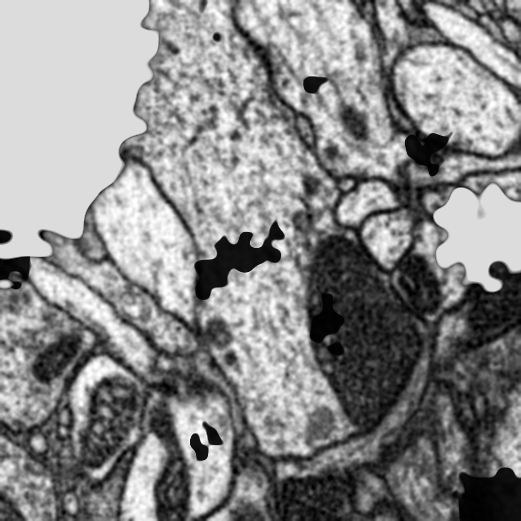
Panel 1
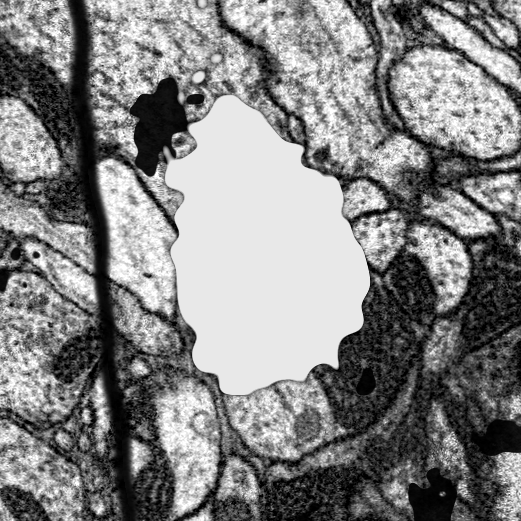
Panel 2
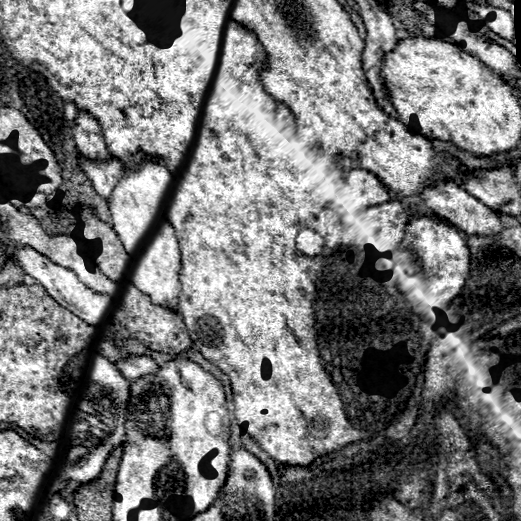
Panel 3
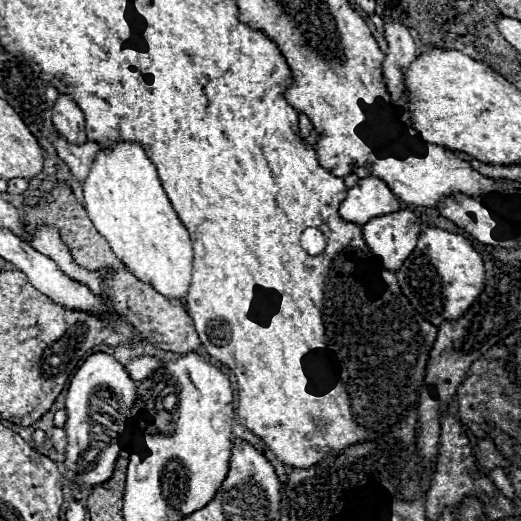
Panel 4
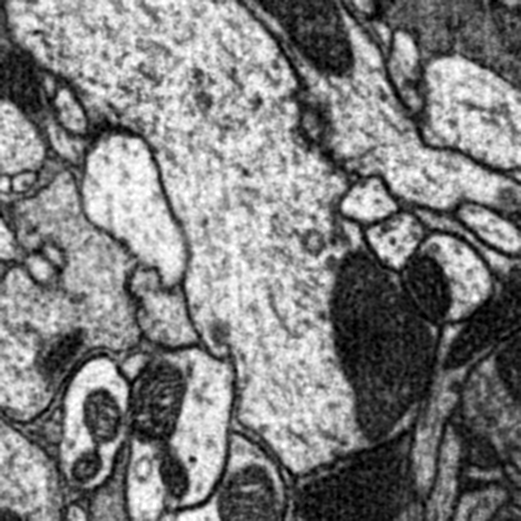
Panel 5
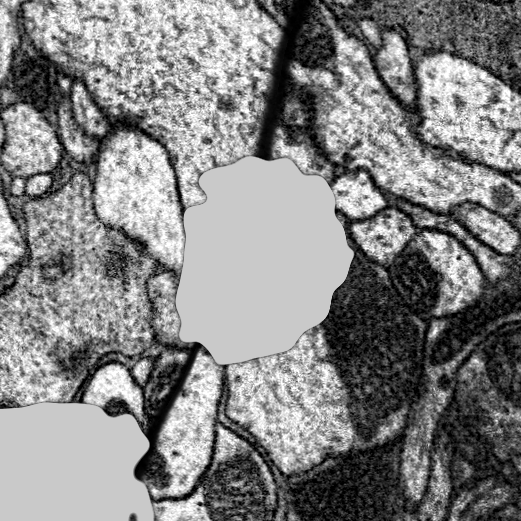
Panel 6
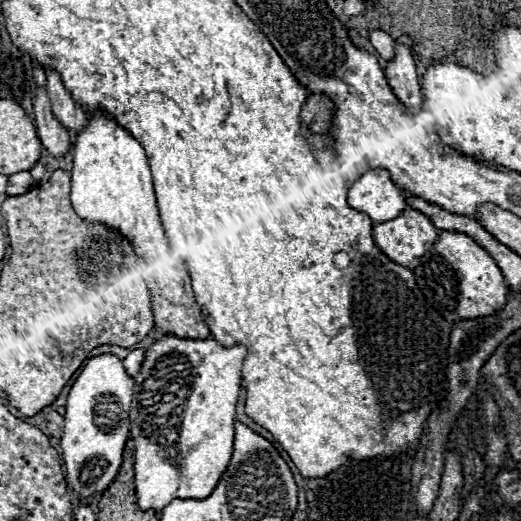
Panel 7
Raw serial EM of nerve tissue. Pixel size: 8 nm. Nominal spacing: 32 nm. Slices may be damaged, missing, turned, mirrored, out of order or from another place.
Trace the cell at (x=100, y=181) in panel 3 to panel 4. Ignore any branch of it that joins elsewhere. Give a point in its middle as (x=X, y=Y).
(x=79, y=157)

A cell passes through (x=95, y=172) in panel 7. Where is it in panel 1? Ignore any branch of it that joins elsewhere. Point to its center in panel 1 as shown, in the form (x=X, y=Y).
(x=146, y=238)

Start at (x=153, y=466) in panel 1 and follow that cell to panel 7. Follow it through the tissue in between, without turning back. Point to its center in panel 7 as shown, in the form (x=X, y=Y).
(x=178, y=457)

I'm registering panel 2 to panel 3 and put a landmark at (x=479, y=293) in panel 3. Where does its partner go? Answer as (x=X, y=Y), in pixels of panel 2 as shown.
(x=485, y=301)

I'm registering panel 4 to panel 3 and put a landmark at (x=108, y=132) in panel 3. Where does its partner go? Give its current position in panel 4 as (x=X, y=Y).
(x=88, y=120)

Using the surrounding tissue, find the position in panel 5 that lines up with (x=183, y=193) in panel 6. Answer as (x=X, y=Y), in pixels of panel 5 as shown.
(x=167, y=187)

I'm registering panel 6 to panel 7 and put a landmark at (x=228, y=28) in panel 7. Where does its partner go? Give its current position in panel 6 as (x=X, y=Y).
(x=256, y=32)

